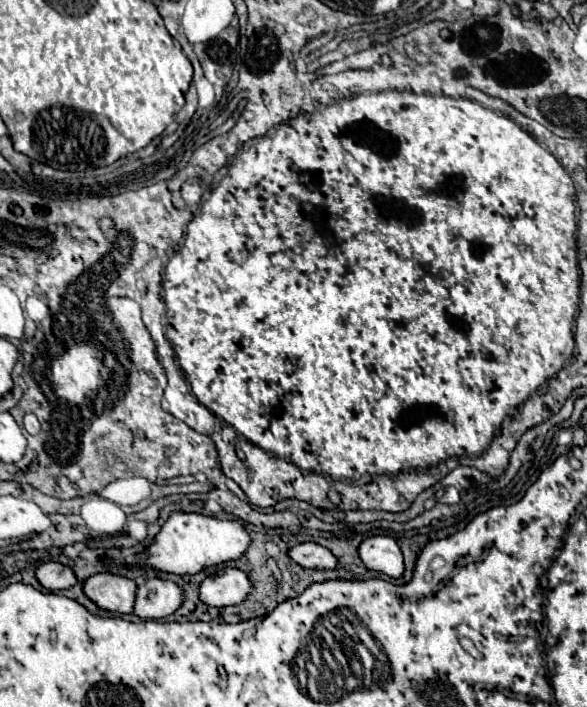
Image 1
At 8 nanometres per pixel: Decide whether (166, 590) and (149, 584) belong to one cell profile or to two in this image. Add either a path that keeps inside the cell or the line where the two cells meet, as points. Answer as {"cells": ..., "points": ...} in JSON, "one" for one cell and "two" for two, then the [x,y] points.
{"cells":"one","points":[[160,587]]}

